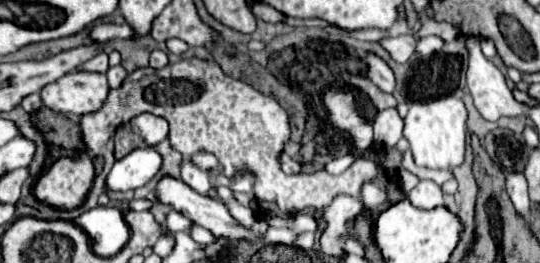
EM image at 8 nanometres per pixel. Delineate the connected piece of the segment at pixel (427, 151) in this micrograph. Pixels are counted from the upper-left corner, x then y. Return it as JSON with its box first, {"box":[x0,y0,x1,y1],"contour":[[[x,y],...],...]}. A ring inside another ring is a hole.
{"box":[403,96,469,170],"contour":[[[443,96],[431,102],[413,102],[405,118],[403,136],[409,140],[413,158],[419,166],[453,170],[465,160],[465,140],[467,140],[467,118],[469,112],[461,98]]]}

